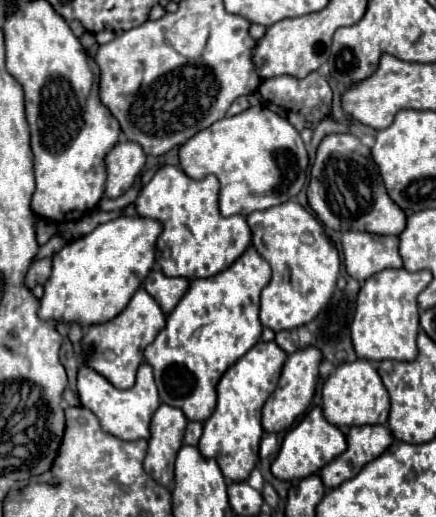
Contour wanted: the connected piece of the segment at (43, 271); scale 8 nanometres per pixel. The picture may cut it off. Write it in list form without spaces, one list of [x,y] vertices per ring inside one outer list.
[[[40,259],[40,261],[34,261],[26,273],[26,279],[24,279],[24,285],[28,289],[32,289],[34,285],[42,285],[48,275],[50,275],[50,267],[52,267],[52,261],[50,259]]]

